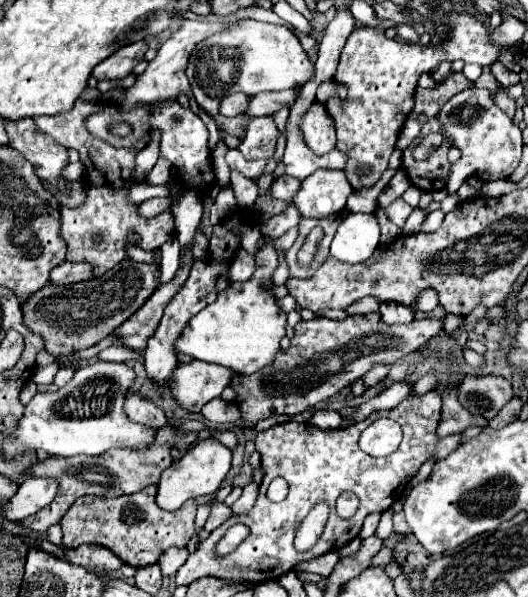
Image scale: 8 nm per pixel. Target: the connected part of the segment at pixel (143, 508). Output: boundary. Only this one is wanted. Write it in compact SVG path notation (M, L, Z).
M147 486L139 494L119 496L119 498L99 498L83 496L71 510L63 516L63 546L77 548L81 544L99 544L109 548L129 566L149 566L159 560L159 556L171 548L185 548L193 536L199 534L195 528L195 500L187 500L179 510L167 512L155 504L155 486Z

